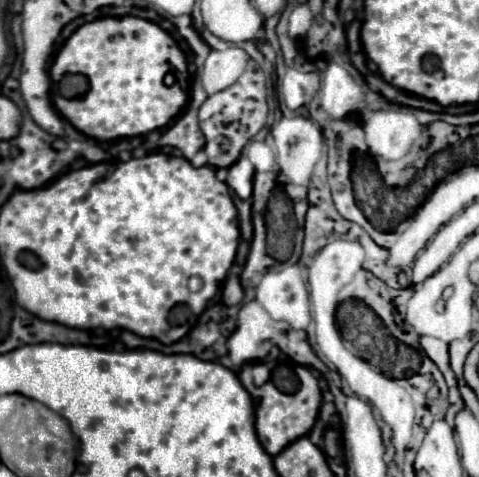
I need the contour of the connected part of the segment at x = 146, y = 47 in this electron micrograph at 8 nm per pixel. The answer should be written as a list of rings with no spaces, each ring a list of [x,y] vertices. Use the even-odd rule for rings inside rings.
[[[135,16],[99,18],[99,20],[87,22],[81,28],[77,28],[55,58],[51,66],[51,80],[59,80],[63,74],[69,74],[69,72],[85,74],[91,82],[91,88],[85,94],[85,98],[71,98],[71,100],[55,98],[55,108],[77,130],[101,142],[125,138],[125,136],[149,134],[155,128],[169,124],[187,102],[187,90],[183,88],[183,82],[181,82],[187,78],[187,60],[183,52],[179,50],[177,42],[165,30],[161,30],[157,24],[143,20],[143,18],[135,18]],[[169,72],[177,74],[177,82],[173,86],[165,86],[163,82],[165,74]]]

